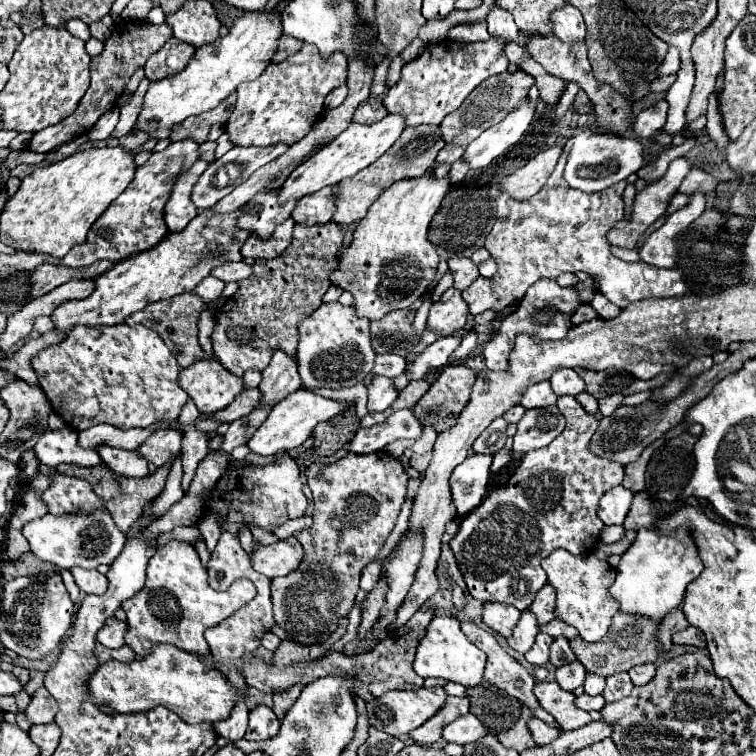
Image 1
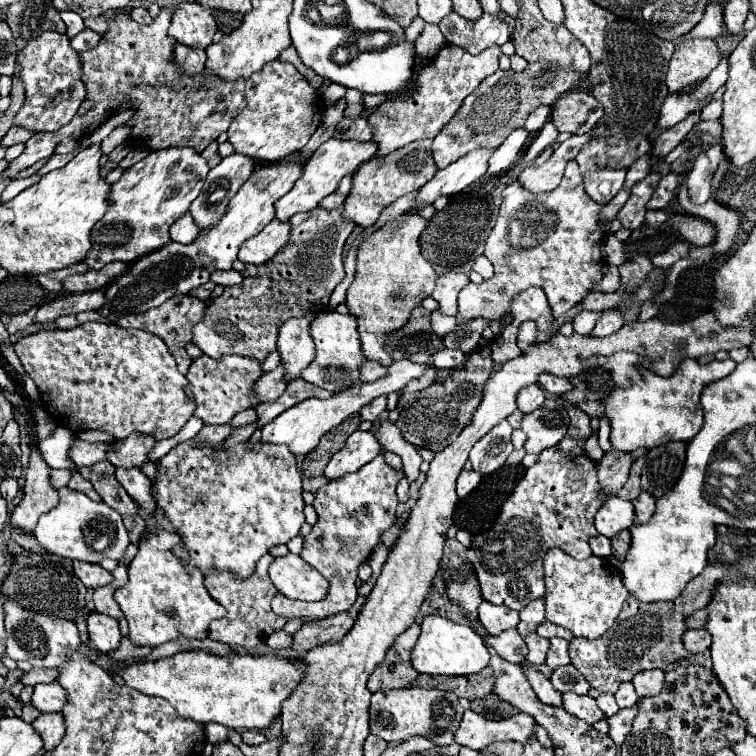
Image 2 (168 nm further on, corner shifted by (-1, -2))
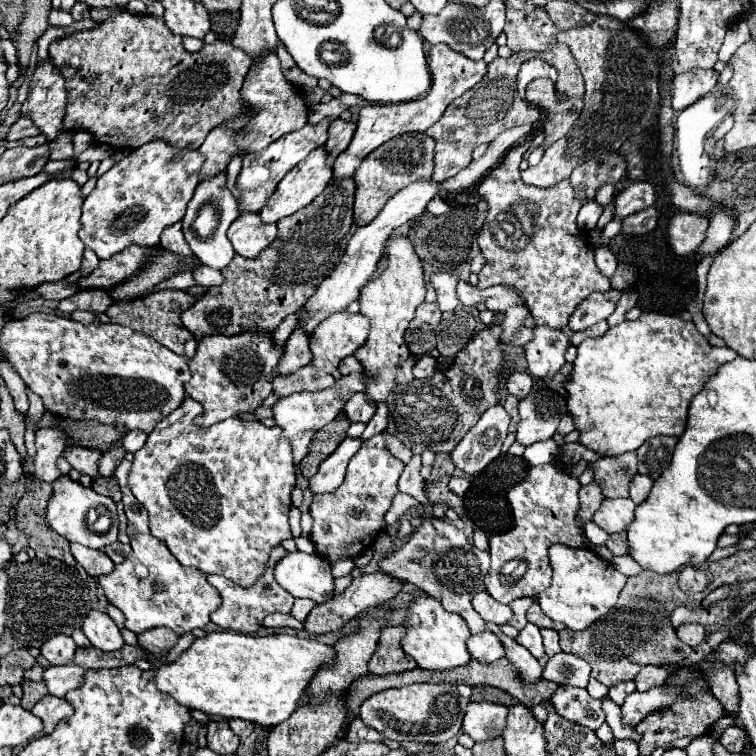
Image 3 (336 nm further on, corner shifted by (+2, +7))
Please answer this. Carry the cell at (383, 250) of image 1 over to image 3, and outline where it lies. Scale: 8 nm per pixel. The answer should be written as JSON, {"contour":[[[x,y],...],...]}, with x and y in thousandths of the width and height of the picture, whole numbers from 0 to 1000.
{"contour":[[[521,312],[511,323],[511,354],[489,370],[481,384],[476,386],[476,415],[489,423],[489,442],[481,458],[471,463],[471,474],[479,479],[481,492],[489,495],[489,505],[484,513],[487,529],[505,532],[511,524],[534,505],[542,505],[548,471],[542,468],[534,452],[534,437],[540,434],[542,423],[548,421],[548,410],[563,394],[563,370],[558,344],[550,339],[548,325],[540,312]]]}

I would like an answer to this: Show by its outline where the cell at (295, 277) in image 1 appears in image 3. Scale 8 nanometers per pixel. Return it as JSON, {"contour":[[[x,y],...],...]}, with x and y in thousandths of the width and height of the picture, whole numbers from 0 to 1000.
{"contour":[[[458,235],[450,241],[437,241],[437,246],[410,272],[368,294],[365,317],[344,339],[323,341],[312,336],[307,347],[294,357],[294,362],[299,365],[296,376],[286,378],[286,384],[275,384],[267,394],[257,399],[257,405],[251,405],[241,415],[243,431],[254,439],[257,447],[270,447],[280,442],[312,444],[320,439],[347,439],[347,442],[362,439],[378,418],[389,415],[407,397],[407,392],[413,392],[413,384],[418,384],[418,378],[434,362],[439,362],[444,347],[450,347],[450,320],[466,299],[466,270],[468,270],[468,238]]]}

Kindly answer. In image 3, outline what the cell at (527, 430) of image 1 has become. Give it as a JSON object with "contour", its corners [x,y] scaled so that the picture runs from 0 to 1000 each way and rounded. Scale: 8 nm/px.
{"contour":[[[722,511],[704,516],[698,526],[688,532],[688,561],[683,582],[701,590],[733,577],[743,550],[749,548],[749,526]]]}

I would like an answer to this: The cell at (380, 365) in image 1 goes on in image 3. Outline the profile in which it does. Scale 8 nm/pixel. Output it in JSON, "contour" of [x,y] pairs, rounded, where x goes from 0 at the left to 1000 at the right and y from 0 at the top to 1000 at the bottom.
{"contour":[[[460,471],[452,476],[450,487],[447,487],[452,495],[463,495],[463,492],[479,492],[479,481],[468,474],[468,471]]]}

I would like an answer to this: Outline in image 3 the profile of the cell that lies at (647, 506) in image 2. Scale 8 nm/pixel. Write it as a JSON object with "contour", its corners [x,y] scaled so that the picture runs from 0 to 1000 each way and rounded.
{"contour":[[[841,630],[833,640],[833,659],[839,667],[849,667],[857,659],[857,651],[862,646],[862,632],[857,630]]]}

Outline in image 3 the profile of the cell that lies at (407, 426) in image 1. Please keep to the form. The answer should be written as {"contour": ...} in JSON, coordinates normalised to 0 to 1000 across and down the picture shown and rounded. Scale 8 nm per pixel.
{"contour":[[[455,579],[450,590],[423,614],[418,630],[410,632],[410,646],[415,653],[429,653],[444,648],[455,638],[458,616],[463,606],[476,595],[479,579]]]}

